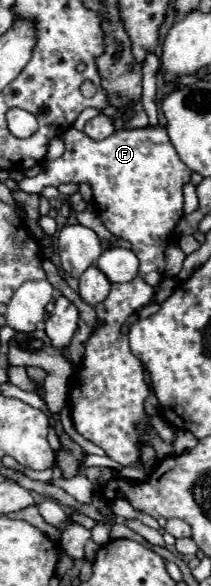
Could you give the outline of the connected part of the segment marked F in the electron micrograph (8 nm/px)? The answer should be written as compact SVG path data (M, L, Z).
M74 127L68 129L62 135L66 143L66 151L60 159L46 161L46 171L36 177L24 177L18 185L26 193L42 193L46 185L58 187L60 183L88 183L92 185L92 197L100 209L100 217L110 233L114 233L120 239L126 239L132 245L132 251L136 253L140 261L140 277L156 287L162 281L164 269L166 269L166 249L174 237L174 229L178 221L184 215L184 199L182 199L182 185L190 181L190 169L180 161L174 145L170 143L170 137L164 127L142 127L142 129L126 129L116 131L108 139L92 141L82 131L76 131Z

